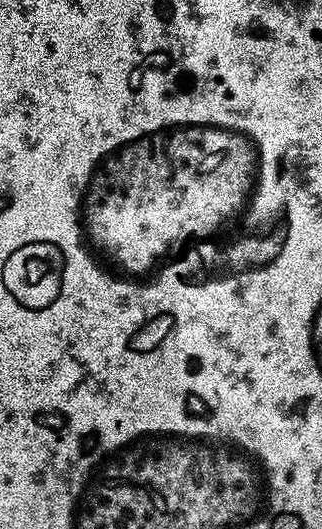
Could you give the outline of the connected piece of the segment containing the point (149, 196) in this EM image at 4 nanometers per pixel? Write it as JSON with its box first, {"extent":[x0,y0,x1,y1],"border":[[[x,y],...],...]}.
{"extent":[81,122,291,286],"border":[[[167,122],[167,126],[155,126],[155,130],[143,130],[143,134],[135,134],[135,138],[127,138],[127,142],[118,142],[115,153],[108,154],[99,163],[83,196],[81,225],[85,231],[86,241],[104,259],[107,257],[108,263],[116,262],[123,269],[120,271],[127,276],[150,275],[162,258],[168,258],[171,261],[169,273],[177,279],[179,286],[199,286],[208,282],[213,276],[218,276],[221,281],[227,282],[227,274],[237,276],[251,266],[257,267],[258,270],[269,269],[279,258],[280,252],[285,249],[291,221],[289,216],[285,216],[285,212],[275,214],[272,210],[265,212],[254,210],[249,204],[255,185],[259,183],[259,154],[262,150],[263,146],[259,146],[259,138],[255,138],[255,134],[242,130],[239,126],[223,126],[223,122]]]}

